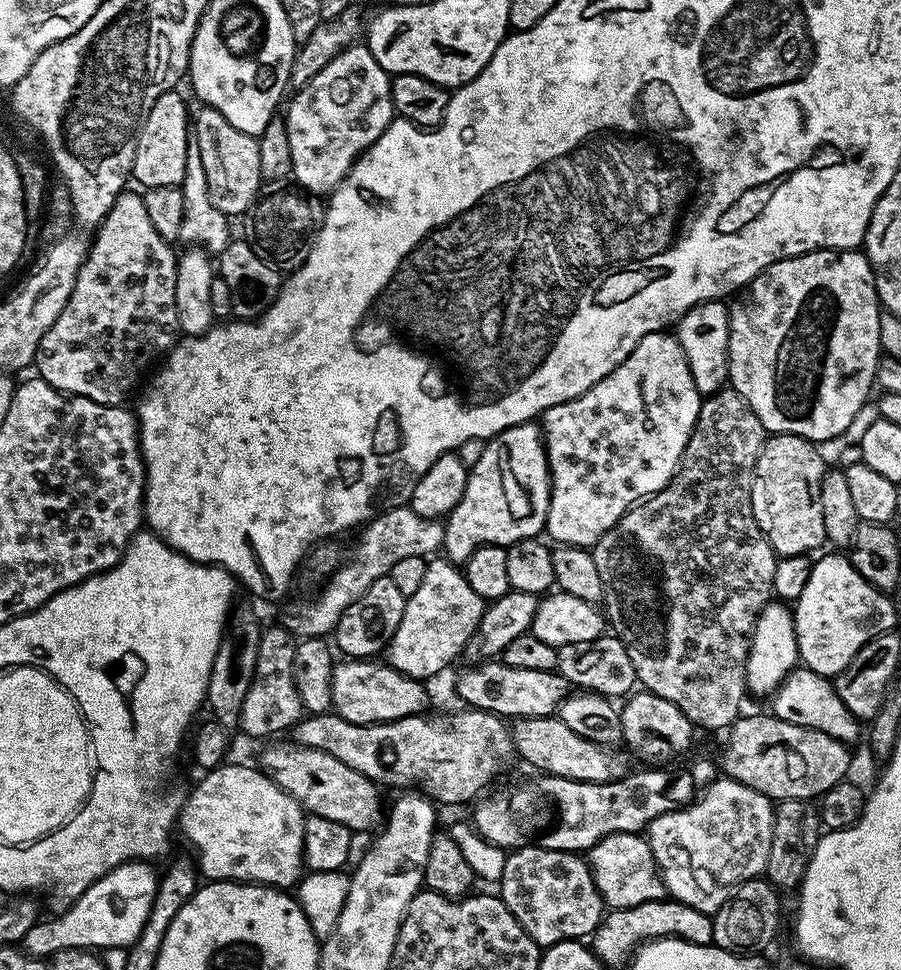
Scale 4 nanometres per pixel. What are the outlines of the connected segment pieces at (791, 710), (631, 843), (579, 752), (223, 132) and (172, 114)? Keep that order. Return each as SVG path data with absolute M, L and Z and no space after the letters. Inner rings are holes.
M797 666L788 673L785 680L772 693L770 703L772 703L771 715L782 718L786 722L794 722L794 726L806 726L810 730L822 730L822 734L830 734L830 738L838 738L843 744L849 746L855 745L854 742L859 736L861 739L861 721L857 720L854 714L850 714L850 710L846 710L846 706L842 706L842 698L838 698L835 683L829 677L814 674L810 669L803 666Z
M619 832L599 840L588 849L586 859L600 896L609 909L633 908L642 902L663 900L666 896L664 880L656 869L656 859L650 850L647 839L639 832Z
M556 714L513 719L510 731L515 755L519 759L521 756L526 763L533 764L537 768L535 771L540 774L601 784L620 779L630 768L627 758L616 752L620 750L590 742L582 738L582 734L574 734L574 730L570 730L570 726L566 726L566 722L562 722Z
M207 106L197 107L194 112L194 142L206 170L206 186L210 186L210 202L229 218L243 217L260 195L262 179L259 172L260 141L242 130L234 130L218 110Z
M179 91L164 92L154 106L138 134L138 146L134 150L131 179L141 184L141 189L158 186L180 187L182 178L186 178L186 154L190 143L190 108L179 96Z

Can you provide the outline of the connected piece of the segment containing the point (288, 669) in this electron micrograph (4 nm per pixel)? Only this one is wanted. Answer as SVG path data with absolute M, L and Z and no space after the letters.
M283 626L277 628L265 627L260 634L260 649L258 650L258 662L254 670L254 682L250 682L250 690L246 693L246 700L242 702L242 714L240 715L239 727L244 728L244 732L248 736L272 736L268 738L276 738L279 732L287 733L289 730L296 727L305 715L304 707L302 706L302 698L298 698L298 686L294 686L294 650L296 649L297 641L294 639L291 632Z

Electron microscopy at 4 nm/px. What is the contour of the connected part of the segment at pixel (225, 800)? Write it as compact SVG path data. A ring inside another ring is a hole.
M225 762L201 776L200 785L188 800L186 796L178 817L179 831L181 828L192 843L199 871L208 875L209 881L234 880L291 889L304 868L306 813L300 803L253 765Z

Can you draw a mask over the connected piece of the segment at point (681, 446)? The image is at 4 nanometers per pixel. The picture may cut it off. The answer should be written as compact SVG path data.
M665 330L642 337L623 362L578 398L547 408L542 413L544 449L548 455L548 473L552 476L547 535L552 535L556 544L591 549L633 504L663 490L680 465L701 403L680 341Z

